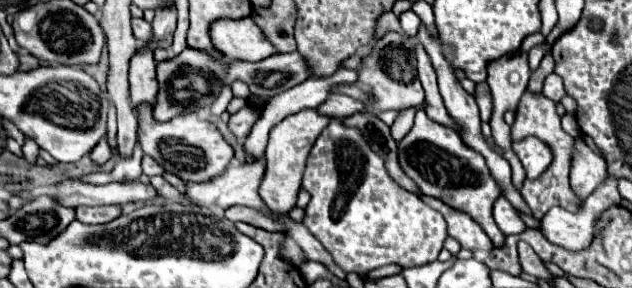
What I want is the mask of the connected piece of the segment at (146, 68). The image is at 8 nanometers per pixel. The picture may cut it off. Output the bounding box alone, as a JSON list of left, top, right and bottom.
[129,48,159,106]

